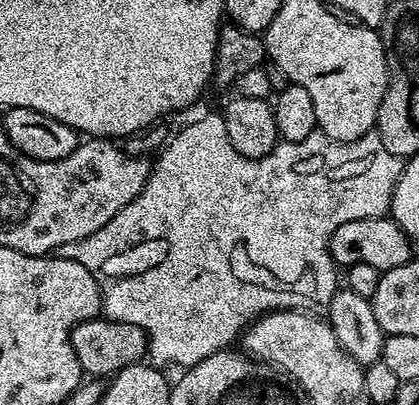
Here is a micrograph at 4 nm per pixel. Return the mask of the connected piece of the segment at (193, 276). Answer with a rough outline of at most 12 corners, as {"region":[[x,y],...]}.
{"region":[[187,124],[63,245],[188,369],[328,308],[331,233],[388,216],[375,133],[248,159]]}

